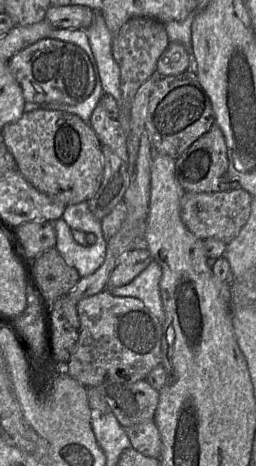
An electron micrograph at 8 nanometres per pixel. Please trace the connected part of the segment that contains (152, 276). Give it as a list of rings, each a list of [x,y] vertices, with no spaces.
[[[152,261],[130,283],[120,287],[106,288],[105,290],[114,296],[140,300],[163,325],[165,312],[160,295],[161,274],[160,265],[156,261]]]

